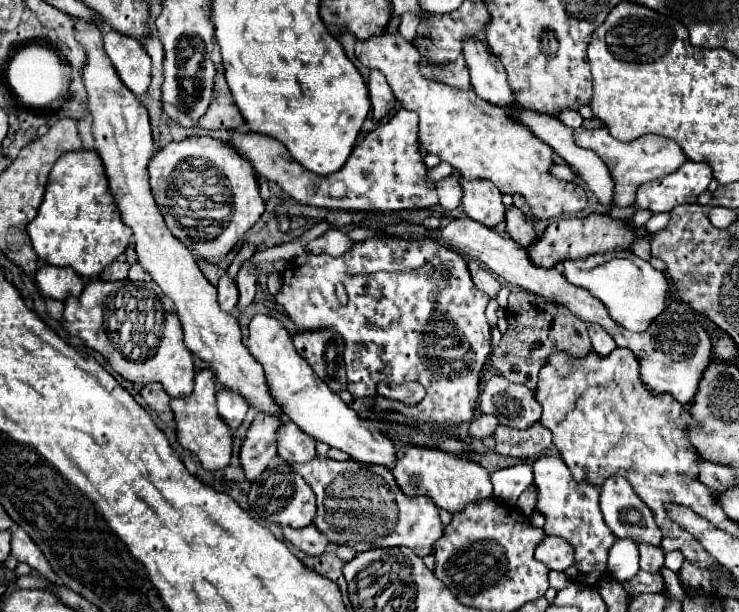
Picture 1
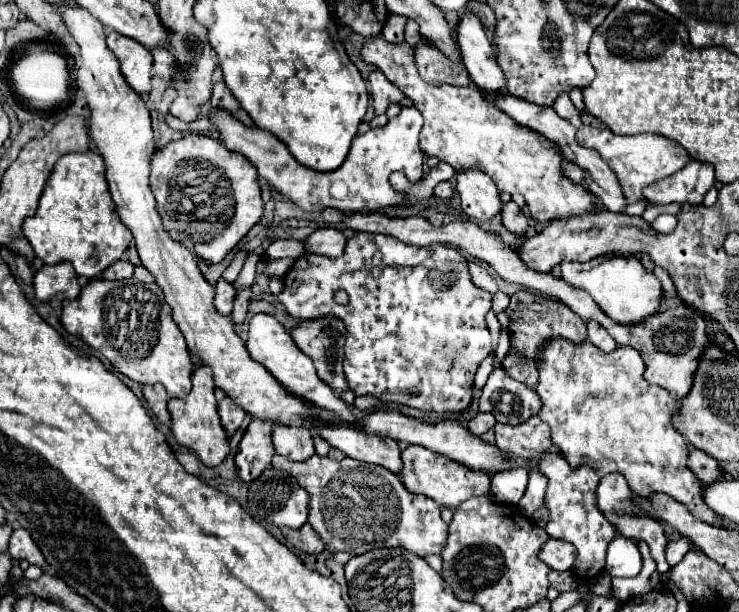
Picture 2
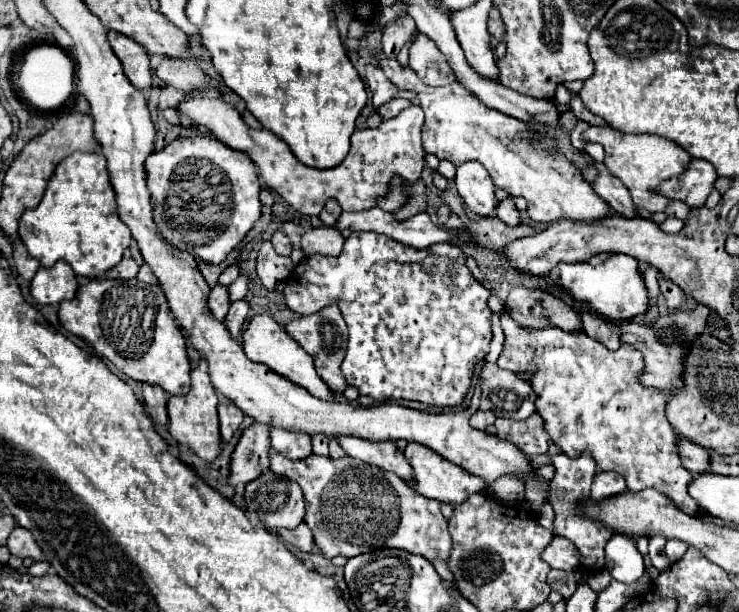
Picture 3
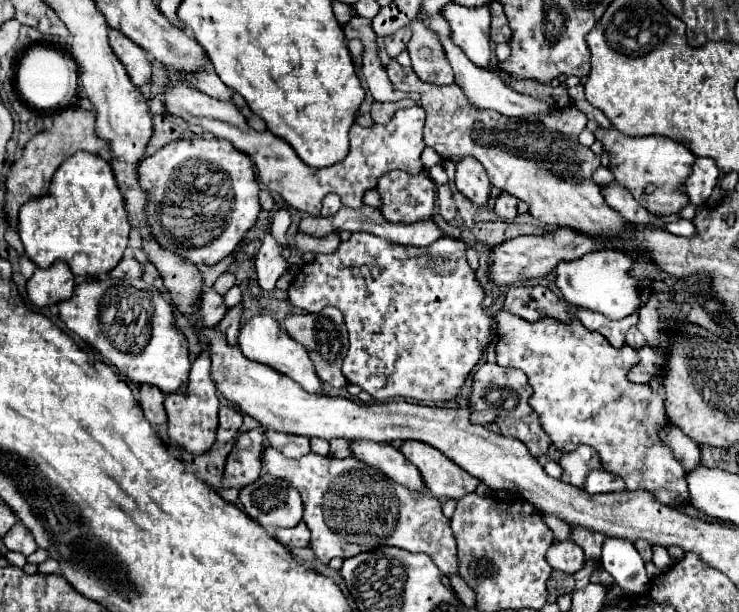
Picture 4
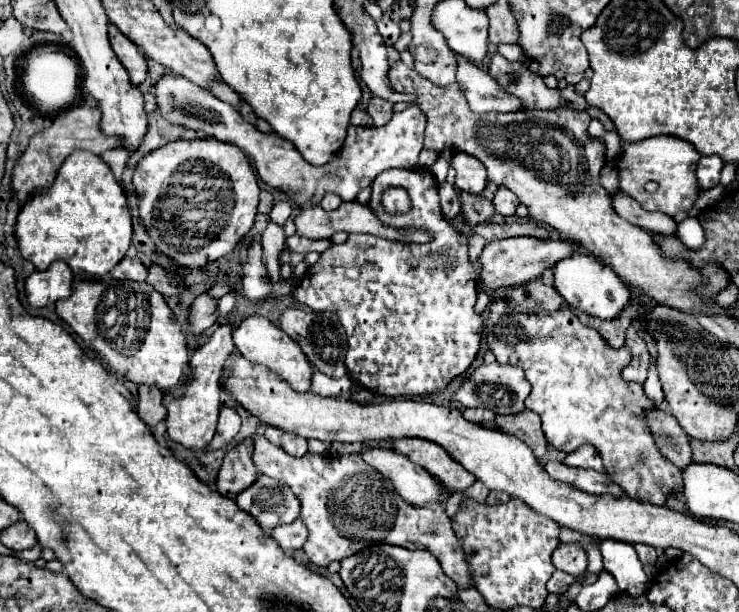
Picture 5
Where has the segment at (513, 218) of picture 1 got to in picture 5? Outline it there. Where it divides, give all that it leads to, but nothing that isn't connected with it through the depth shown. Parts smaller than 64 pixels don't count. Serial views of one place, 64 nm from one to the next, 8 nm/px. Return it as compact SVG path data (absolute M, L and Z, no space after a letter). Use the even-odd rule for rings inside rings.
M498 186L496 194L494 194L494 206L496 206L498 214L512 216L516 212L518 204L520 204L520 200L518 200L518 196L514 196L512 190L508 190L504 186Z

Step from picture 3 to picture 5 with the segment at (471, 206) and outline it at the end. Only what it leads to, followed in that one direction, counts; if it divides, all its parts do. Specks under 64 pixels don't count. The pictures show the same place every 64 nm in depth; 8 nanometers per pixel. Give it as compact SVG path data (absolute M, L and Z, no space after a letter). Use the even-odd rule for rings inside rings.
M452 152L452 168L456 170L456 188L472 194L480 194L486 188L486 168L474 156Z

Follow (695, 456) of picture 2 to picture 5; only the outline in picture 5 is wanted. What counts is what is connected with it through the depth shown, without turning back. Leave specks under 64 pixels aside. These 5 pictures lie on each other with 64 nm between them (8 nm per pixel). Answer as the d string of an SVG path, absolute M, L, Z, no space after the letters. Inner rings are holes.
M652 408L644 412L644 420L654 436L654 442L660 454L670 460L674 466L682 468L684 464L692 462L692 450L688 444L686 432L680 428L678 420L660 408Z

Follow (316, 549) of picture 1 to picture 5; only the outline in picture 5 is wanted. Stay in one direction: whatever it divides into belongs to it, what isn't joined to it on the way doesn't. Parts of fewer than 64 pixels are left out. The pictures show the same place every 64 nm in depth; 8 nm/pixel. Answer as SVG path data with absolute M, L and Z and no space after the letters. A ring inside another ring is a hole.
M294 520L292 524L284 524L284 526L278 526L274 528L272 532L272 538L276 538L276 542L282 546L284 552L292 554L294 550L302 548L304 542L306 542L306 536L308 536L308 530L304 528L304 522L302 520Z

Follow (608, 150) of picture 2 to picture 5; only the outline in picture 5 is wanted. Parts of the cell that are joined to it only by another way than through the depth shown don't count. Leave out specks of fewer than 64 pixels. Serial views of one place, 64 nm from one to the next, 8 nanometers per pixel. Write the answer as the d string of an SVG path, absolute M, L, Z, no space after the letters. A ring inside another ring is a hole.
M656 136L650 140L642 140L636 144L622 142L624 154L618 162L620 172L620 190L632 196L642 208L666 212L668 216L676 216L678 212L688 212L698 194L700 186L696 184L696 164L700 160L700 152L688 140L680 140L676 136ZM648 182L656 182L658 188L650 192L646 188Z

